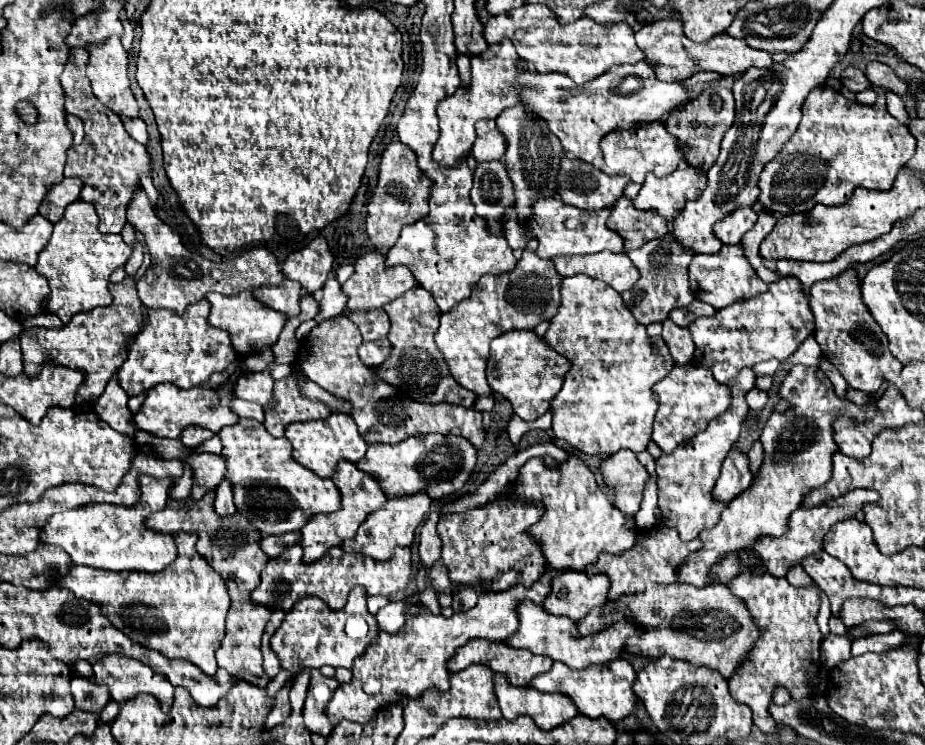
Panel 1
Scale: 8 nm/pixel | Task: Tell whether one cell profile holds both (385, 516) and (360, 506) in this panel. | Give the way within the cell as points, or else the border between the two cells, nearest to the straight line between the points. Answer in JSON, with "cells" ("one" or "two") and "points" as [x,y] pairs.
{"cells":"two","points":[[340,546],[343,540],[352,540],[356,536],[360,525],[368,518],[368,515],[376,512],[376,509],[383,507],[388,499]]}

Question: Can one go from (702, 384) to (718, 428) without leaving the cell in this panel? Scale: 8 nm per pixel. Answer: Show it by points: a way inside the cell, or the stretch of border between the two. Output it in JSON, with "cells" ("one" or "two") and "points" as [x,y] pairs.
{"cells":"two","points":[[680,444],[692,440],[698,433],[703,431],[706,423],[709,423],[712,419],[717,419],[727,408],[730,408],[731,391],[727,384]]}

